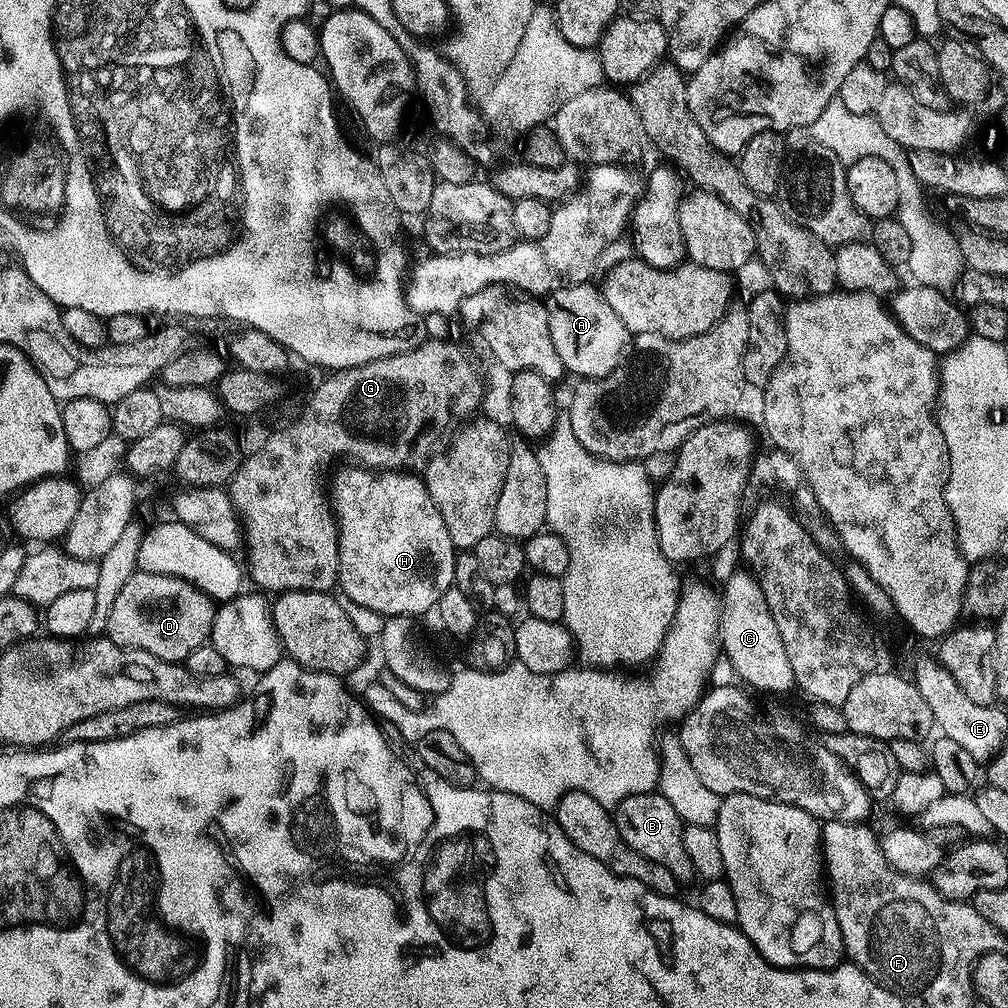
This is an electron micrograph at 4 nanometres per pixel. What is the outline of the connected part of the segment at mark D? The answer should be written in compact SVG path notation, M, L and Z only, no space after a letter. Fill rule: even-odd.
M137 570L130 582L122 586L118 598L114 598L114 606L110 606L106 636L123 648L146 650L154 658L183 662L190 650L198 650L209 639L215 616L216 608L209 597L192 584L173 576Z

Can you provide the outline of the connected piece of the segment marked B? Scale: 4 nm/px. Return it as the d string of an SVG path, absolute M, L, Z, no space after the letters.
M659 791L643 792L626 798L616 805L614 819L618 826L618 834L622 834L630 850L650 858L650 862L666 866L666 870L670 870L670 874L674 874L674 878L678 881L687 882L688 879L693 879L690 858L686 855L686 846L682 846L685 823Z

